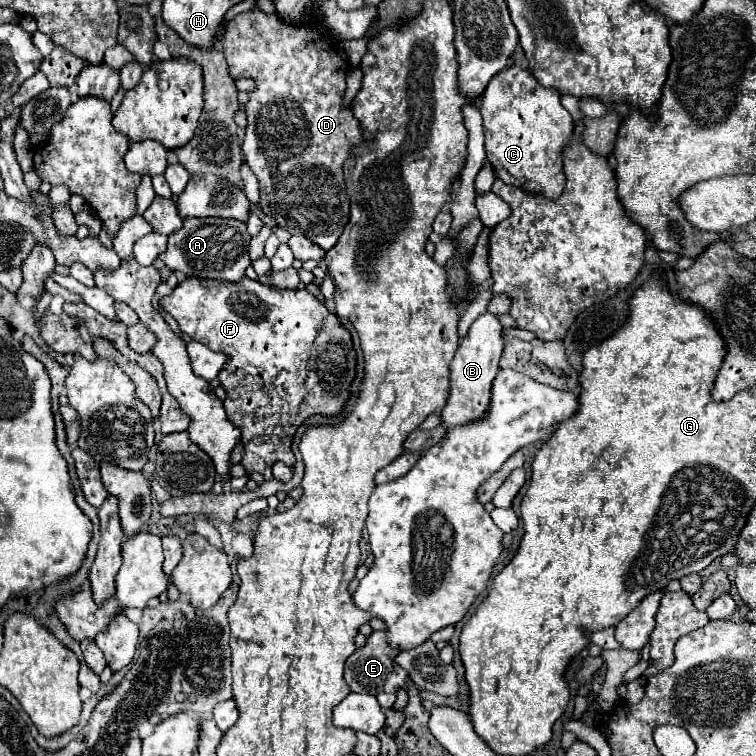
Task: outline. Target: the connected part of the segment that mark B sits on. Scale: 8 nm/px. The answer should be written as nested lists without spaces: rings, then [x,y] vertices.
[[[492,312],[480,314],[474,320],[474,324],[470,326],[468,336],[460,342],[460,348],[450,364],[452,388],[450,388],[450,398],[442,410],[442,424],[446,428],[452,428],[460,422],[472,422],[482,416],[484,408],[488,410],[490,388],[492,388],[492,382],[500,370],[498,362],[500,362],[502,348],[504,348],[504,328],[500,324],[500,320]]]

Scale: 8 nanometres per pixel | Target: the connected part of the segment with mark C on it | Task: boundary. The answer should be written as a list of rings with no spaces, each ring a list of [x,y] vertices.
[[[508,66],[490,80],[482,94],[480,112],[486,128],[486,156],[498,178],[528,192],[556,198],[564,188],[562,150],[572,138],[572,116],[560,104],[560,92],[544,88],[526,68]]]

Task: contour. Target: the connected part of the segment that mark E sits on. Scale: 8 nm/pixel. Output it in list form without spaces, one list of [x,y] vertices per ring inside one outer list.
[[[372,632],[372,636],[368,636],[366,646],[356,650],[348,658],[346,670],[344,670],[346,684],[350,686],[352,692],[374,694],[374,696],[380,692],[396,692],[400,688],[408,688],[406,686],[408,672],[396,664],[396,656],[398,656],[398,650],[386,642],[386,632]]]

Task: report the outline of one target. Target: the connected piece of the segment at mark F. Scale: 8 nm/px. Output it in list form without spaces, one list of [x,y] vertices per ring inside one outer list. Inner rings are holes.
[[[186,278],[184,282],[180,282],[174,292],[170,296],[164,296],[160,298],[160,306],[178,322],[180,330],[184,334],[188,334],[192,340],[198,340],[202,344],[206,344],[210,350],[214,352],[224,352],[228,356],[228,362],[224,364],[222,372],[220,372],[220,384],[224,386],[224,390],[228,392],[228,400],[224,400],[224,408],[226,408],[226,416],[228,420],[242,432],[240,434],[240,444],[244,446],[244,454],[242,454],[242,460],[240,464],[244,466],[246,474],[254,474],[254,472],[260,472],[266,480],[272,478],[272,464],[276,460],[288,464],[288,466],[294,466],[294,454],[292,454],[292,438],[294,438],[294,432],[298,430],[298,426],[310,418],[312,414],[322,414],[322,416],[336,416],[338,412],[344,410],[346,406],[346,400],[350,396],[350,386],[352,386],[352,380],[356,378],[356,354],[354,354],[354,346],[352,346],[352,336],[350,332],[342,326],[338,326],[338,316],[334,312],[330,312],[316,296],[312,296],[310,292],[306,290],[276,290],[276,288],[270,288],[270,286],[264,286],[262,282],[258,280],[250,280],[250,278],[242,278],[238,282],[224,282],[224,280],[198,280],[198,278]],[[268,388],[268,400],[260,400],[260,392],[264,394],[264,390]]]

